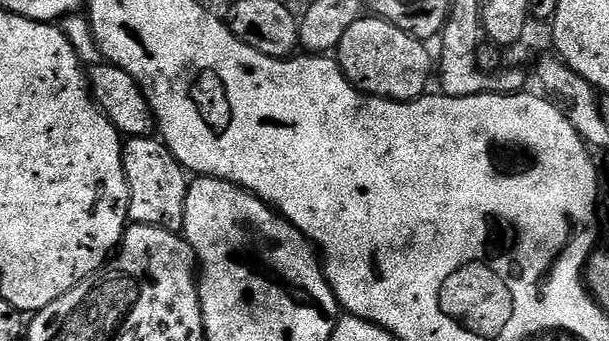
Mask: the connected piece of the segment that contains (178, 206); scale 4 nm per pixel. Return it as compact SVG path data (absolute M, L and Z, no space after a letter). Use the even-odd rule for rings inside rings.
M155 136L129 137L123 142L124 174L128 180L128 220L138 225L153 225L159 229L180 231L184 228L186 195L190 184L189 174L168 150L163 140Z

